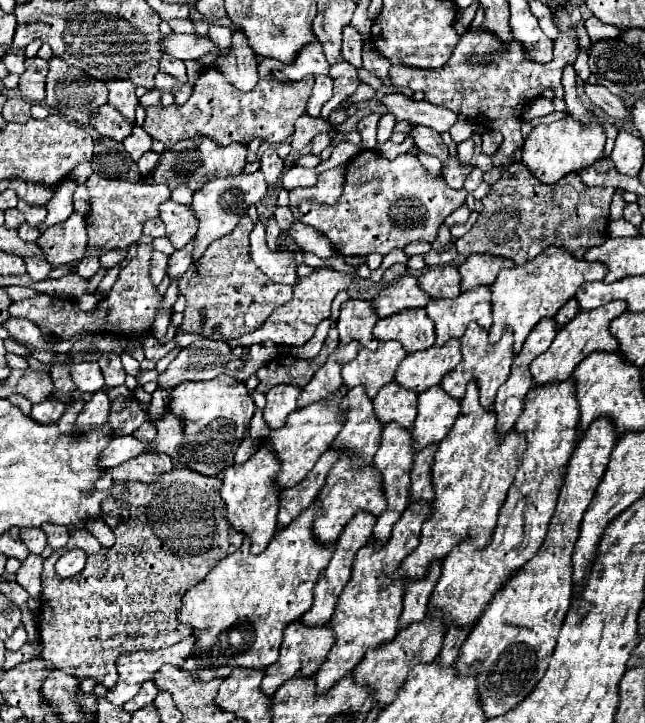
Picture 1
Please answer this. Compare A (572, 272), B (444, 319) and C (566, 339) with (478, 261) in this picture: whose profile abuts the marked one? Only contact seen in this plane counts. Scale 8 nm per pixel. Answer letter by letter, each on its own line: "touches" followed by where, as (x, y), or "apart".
A: touches (500, 270)
B: touches (476, 287)
C: apart

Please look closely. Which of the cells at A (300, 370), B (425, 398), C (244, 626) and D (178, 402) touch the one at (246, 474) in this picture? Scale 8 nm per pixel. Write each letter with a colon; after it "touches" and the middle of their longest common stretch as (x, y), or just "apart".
A: apart
B: apart
C: touches (251, 544)
D: touches (225, 469)

